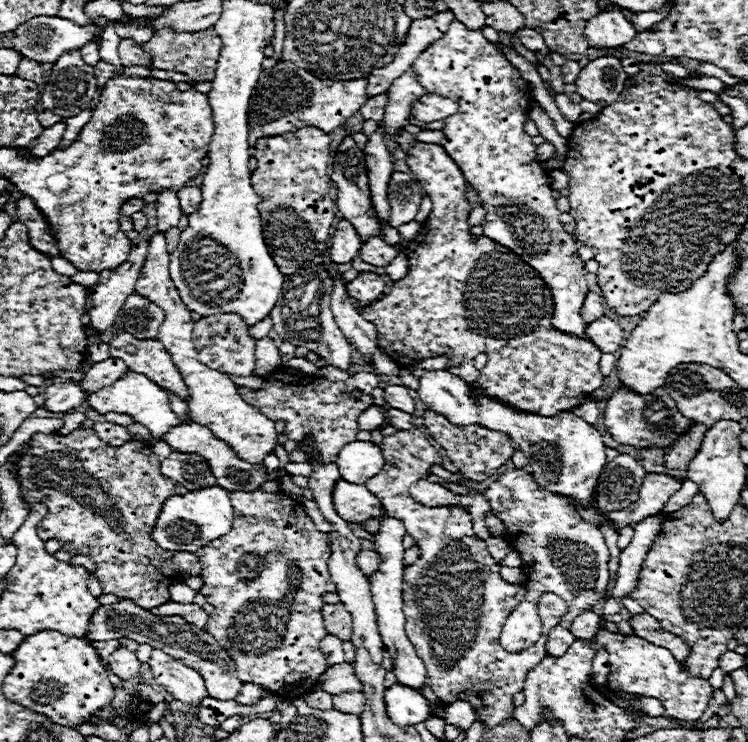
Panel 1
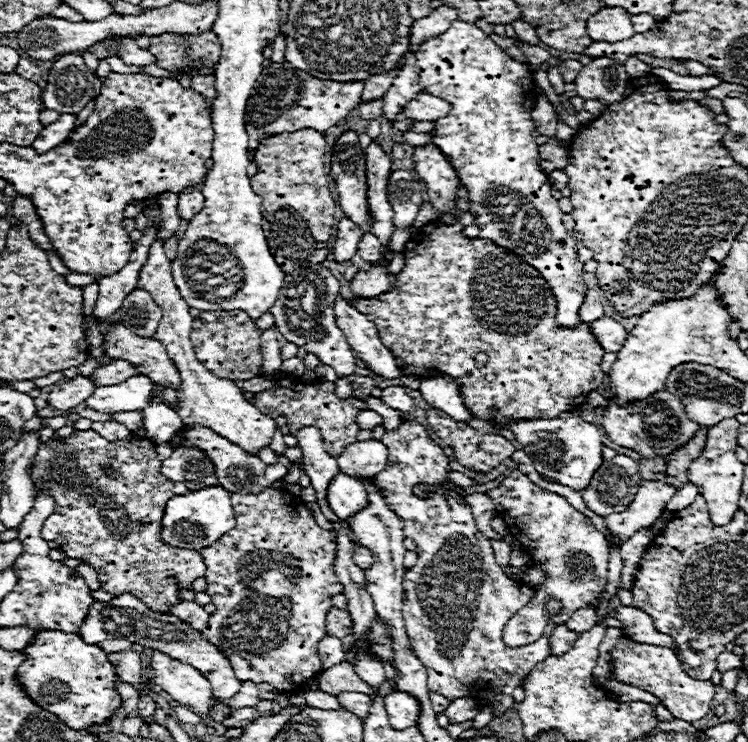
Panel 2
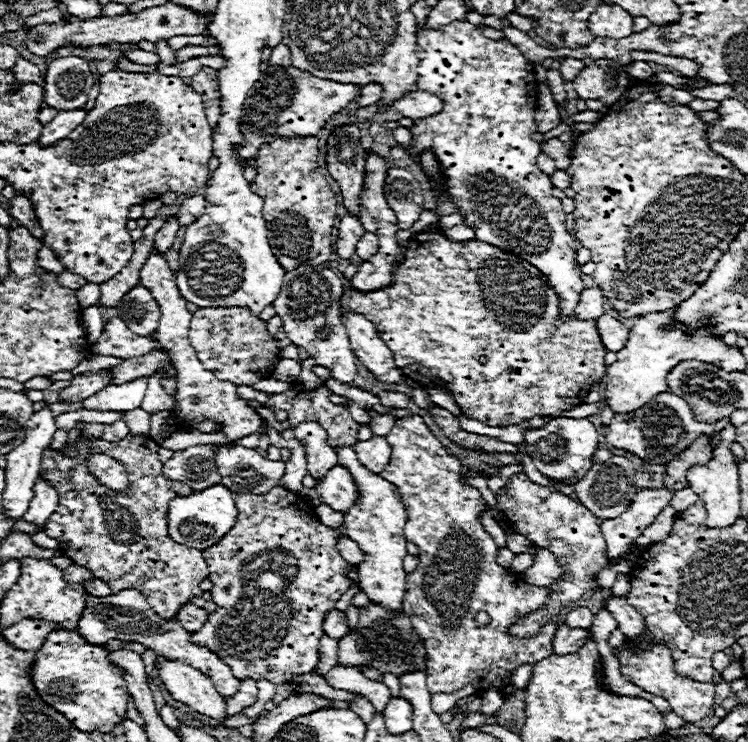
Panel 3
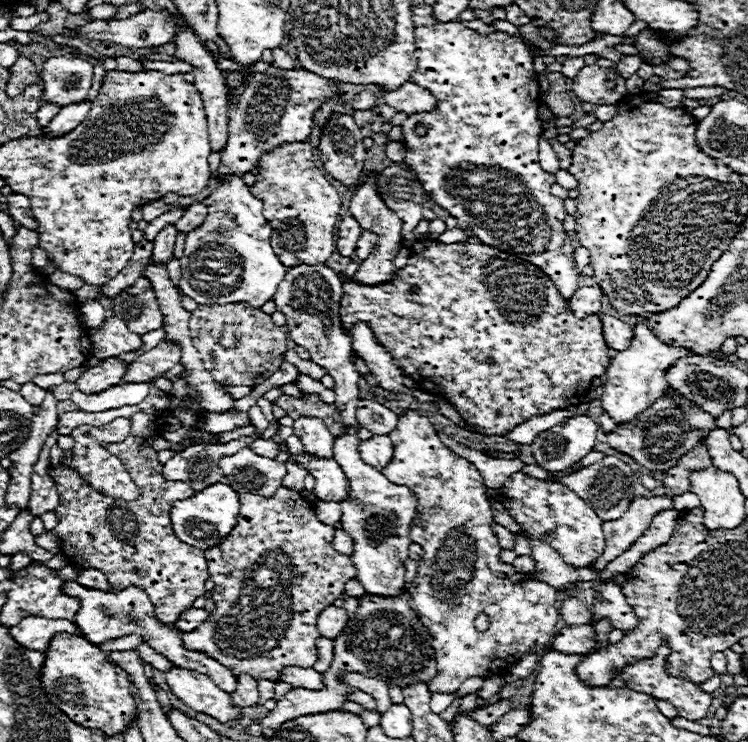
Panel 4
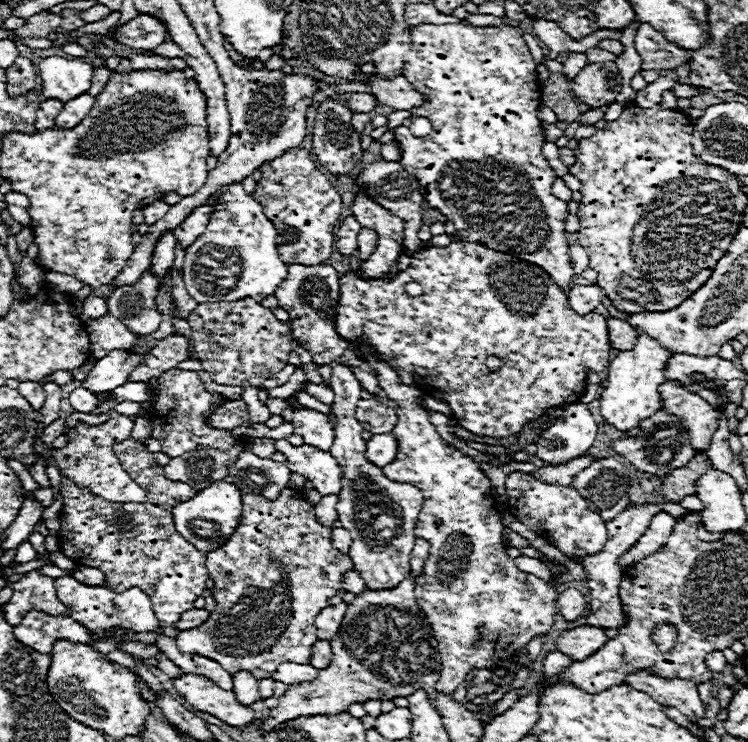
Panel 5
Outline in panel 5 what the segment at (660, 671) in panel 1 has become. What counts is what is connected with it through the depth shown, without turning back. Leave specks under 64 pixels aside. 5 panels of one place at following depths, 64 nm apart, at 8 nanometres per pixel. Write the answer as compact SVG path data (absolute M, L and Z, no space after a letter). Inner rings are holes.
M670 624L657 625L652 630L652 640L657 645L660 652L669 652L676 644L678 633ZM636 672L628 676L626 684L640 688L640 692L648 692L648 696L660 700L660 704L664 706L680 710L692 722L704 718L704 704L698 696L696 684L690 680L666 680L648 672Z

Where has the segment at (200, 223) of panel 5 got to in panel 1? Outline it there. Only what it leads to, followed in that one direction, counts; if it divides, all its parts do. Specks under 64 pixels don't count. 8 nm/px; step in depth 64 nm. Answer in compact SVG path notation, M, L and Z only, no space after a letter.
M184 186L180 192L178 192L178 198L180 198L180 208L186 216L190 216L192 212L198 210L200 202L202 202L202 194L200 194L200 188L198 186Z

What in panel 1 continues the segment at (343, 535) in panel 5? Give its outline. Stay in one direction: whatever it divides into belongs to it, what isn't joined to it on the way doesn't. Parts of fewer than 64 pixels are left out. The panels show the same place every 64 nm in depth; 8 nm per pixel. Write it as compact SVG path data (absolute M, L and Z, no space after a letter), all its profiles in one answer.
M360 550L356 554L356 564L366 576L370 576L372 572L376 572L376 568L380 564L380 558L376 558L376 552L372 552L372 550Z

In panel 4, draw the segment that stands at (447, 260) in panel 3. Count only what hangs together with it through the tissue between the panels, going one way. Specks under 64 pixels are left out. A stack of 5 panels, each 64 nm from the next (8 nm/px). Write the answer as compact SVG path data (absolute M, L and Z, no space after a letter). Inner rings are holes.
M420 238L410 250L408 266L398 270L394 274L394 280L390 280L386 284L376 284L376 286L364 286L364 284L354 282L352 278L344 278L344 282L342 282L342 300L340 300L340 322L342 322L342 328L346 332L350 332L350 328L356 322L366 322L370 326L374 338L378 340L378 344L382 344L390 352L390 356L394 358L398 368L402 368L416 382L420 382L424 390L430 390L430 394L446 398L456 408L456 412L464 418L466 424L474 426L476 432L486 434L486 436L494 436L494 434L502 436L502 434L510 432L514 426L530 420L532 416L542 416L542 414L550 414L554 410L564 410L568 406L584 404L592 378L602 376L606 372L608 364L610 364L608 346L606 346L606 340L604 340L600 316L594 314L594 316L586 316L586 318L576 318L574 312L568 308L564 296L558 292L558 288L552 284L552 280L540 268L536 268L534 264L530 264L530 262L518 258L518 256L500 252L500 250L490 248L486 244L480 244L480 242L476 242L476 244L470 244L470 242L438 244L430 238ZM410 286L418 286L420 292L412 294ZM488 358L492 360L492 364L486 362ZM440 378L444 378L448 382L438 382Z

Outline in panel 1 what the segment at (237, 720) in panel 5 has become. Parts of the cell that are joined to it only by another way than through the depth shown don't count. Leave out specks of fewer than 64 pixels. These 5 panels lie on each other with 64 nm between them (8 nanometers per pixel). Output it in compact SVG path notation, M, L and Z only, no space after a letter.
M152 650L152 658L148 660L156 682L174 698L188 706L200 706L204 698L208 698L204 678L190 666L184 666L180 660L170 658L160 650Z

